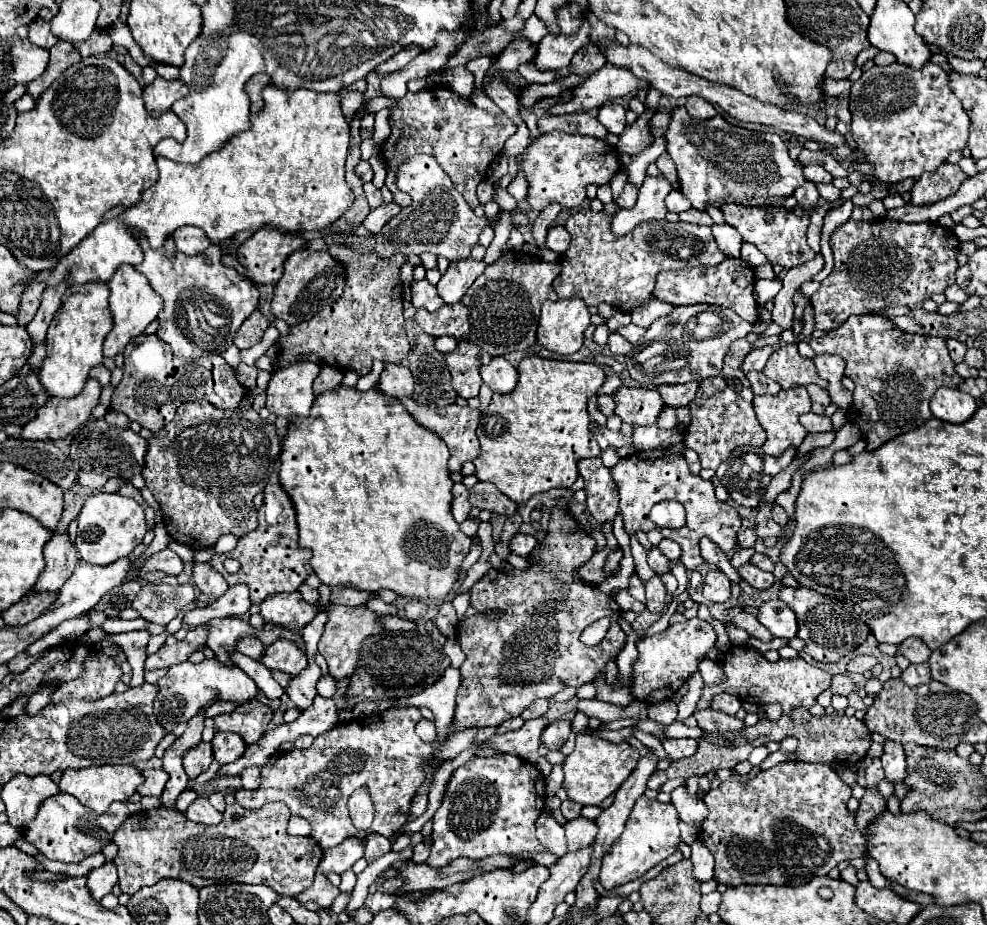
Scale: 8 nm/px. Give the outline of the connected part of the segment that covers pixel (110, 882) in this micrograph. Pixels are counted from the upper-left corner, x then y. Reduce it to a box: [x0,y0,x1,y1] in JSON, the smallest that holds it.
[87,862,117,900]

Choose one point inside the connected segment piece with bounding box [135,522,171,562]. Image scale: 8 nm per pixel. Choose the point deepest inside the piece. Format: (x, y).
(162, 538)

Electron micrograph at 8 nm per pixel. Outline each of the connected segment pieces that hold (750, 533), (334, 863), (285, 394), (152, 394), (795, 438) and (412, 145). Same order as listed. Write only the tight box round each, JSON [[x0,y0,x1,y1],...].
[[737,528,757,548],[319,838,365,874],[267,360,321,416],[111,334,247,432],[753,386,811,456],[381,86,517,208]]

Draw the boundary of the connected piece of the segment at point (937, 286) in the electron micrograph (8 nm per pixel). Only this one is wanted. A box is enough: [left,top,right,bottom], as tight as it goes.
[811,218,959,332]

